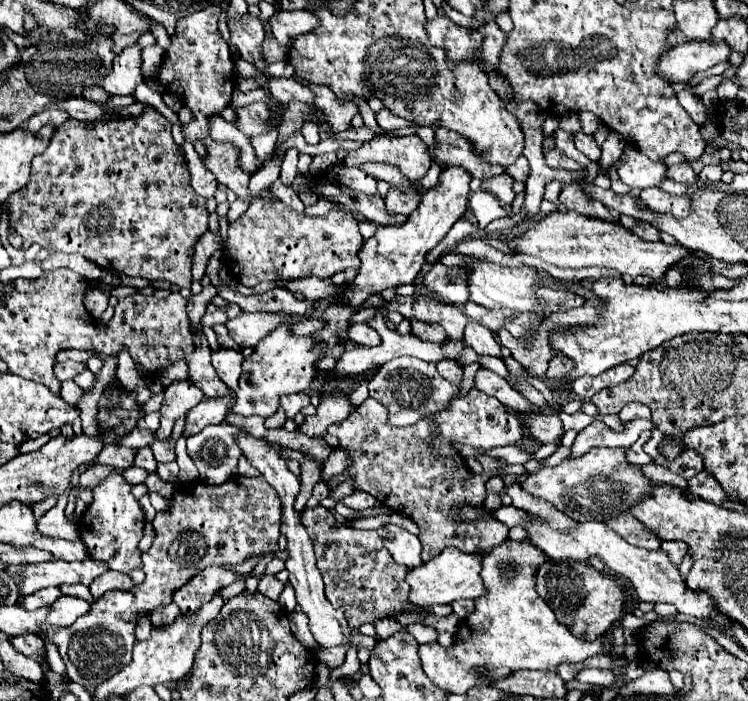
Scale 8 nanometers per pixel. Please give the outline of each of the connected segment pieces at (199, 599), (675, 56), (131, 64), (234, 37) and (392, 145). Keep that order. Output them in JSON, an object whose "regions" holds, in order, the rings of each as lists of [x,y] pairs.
{"regions":[[[[210,566],[198,572],[188,584],[172,592],[172,602],[180,608],[182,614],[192,614],[196,608],[200,608],[208,598],[212,598],[218,588],[224,588],[232,584],[234,580],[240,580],[244,576],[238,576],[230,570],[224,570],[220,566]]],[[[684,42],[662,54],[656,72],[668,82],[688,82],[694,74],[708,70],[718,62],[726,62],[732,50],[724,42]]],[[[140,46],[124,48],[112,64],[112,72],[104,78],[102,88],[114,96],[132,94],[136,84],[142,82],[142,50]]],[[[246,14],[238,22],[230,20],[228,28],[230,28],[230,40],[238,46],[240,56],[246,62],[250,62],[268,80],[270,76],[264,72],[268,62],[262,56],[262,42],[264,42],[262,22],[258,22],[258,18],[254,18],[254,16]]],[[[382,136],[370,142],[364,142],[358,150],[346,154],[342,166],[358,168],[360,164],[366,164],[366,162],[394,164],[400,168],[404,178],[416,180],[416,182],[428,172],[432,164],[424,142],[416,136],[402,136],[402,138]]]]}

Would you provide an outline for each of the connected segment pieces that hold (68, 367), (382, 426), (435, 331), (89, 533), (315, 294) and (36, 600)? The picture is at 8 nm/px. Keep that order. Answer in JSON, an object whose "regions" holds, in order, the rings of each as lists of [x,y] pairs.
{"regions":[[[[66,360],[66,362],[56,362],[54,364],[54,374],[58,380],[72,380],[76,374],[84,372],[86,364],[84,362],[74,362],[74,360]]],[[[472,388],[464,398],[456,398],[450,402],[450,406],[446,410],[442,410],[440,414],[436,414],[436,424],[438,424],[438,430],[432,426],[432,420],[422,420],[418,424],[412,424],[408,428],[394,428],[387,418],[387,410],[384,408],[382,402],[378,402],[372,397],[368,397],[360,406],[360,410],[356,410],[350,418],[346,418],[344,422],[340,424],[332,424],[330,426],[330,434],[334,434],[338,438],[338,446],[344,448],[350,456],[350,466],[324,480],[324,484],[334,490],[338,484],[346,482],[346,480],[354,480],[356,488],[372,494],[380,504],[388,506],[390,510],[394,512],[400,512],[408,518],[412,518],[418,528],[420,528],[420,542],[422,542],[422,560],[428,562],[430,558],[438,556],[444,548],[448,546],[454,546],[462,552],[476,552],[478,548],[480,550],[490,550],[492,546],[504,542],[508,538],[508,528],[498,522],[498,520],[492,520],[488,518],[488,524],[454,524],[450,520],[450,508],[452,506],[458,506],[458,504],[476,504],[476,506],[482,506],[482,500],[486,496],[486,480],[490,478],[488,472],[482,472],[482,474],[474,474],[468,466],[466,466],[466,460],[460,456],[456,444],[468,444],[472,446],[478,454],[486,454],[488,450],[492,448],[498,448],[498,446],[508,446],[508,444],[520,444],[522,440],[522,428],[518,424],[518,420],[512,416],[512,414],[506,414],[504,408],[500,406],[498,398],[494,396],[488,396],[476,388]]],[[[412,320],[412,334],[416,334],[420,340],[430,340],[430,342],[446,340],[446,334],[438,324],[422,324],[418,320]]],[[[114,468],[92,492],[94,502],[86,508],[82,522],[78,520],[80,536],[94,560],[104,560],[110,564],[110,570],[130,574],[130,570],[142,564],[138,544],[144,536],[144,512],[138,500],[132,496],[132,486],[124,480],[122,470]]],[[[302,278],[302,280],[290,280],[284,284],[286,290],[290,292],[302,292],[304,298],[308,300],[318,300],[318,298],[328,298],[336,294],[338,286],[334,286],[330,280],[318,280],[318,278]]],[[[46,588],[46,590],[38,590],[30,596],[24,596],[24,606],[26,610],[38,610],[38,608],[44,608],[44,606],[52,606],[52,602],[56,598],[60,598],[62,592],[58,588]]]]}

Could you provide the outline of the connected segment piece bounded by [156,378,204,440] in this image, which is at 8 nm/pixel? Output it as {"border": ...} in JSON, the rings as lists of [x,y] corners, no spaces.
{"border":[[[188,378],[166,386],[164,402],[160,408],[162,418],[160,418],[160,428],[156,432],[156,438],[158,440],[168,438],[172,432],[174,420],[178,420],[180,416],[186,416],[188,410],[192,410],[200,400],[204,400],[204,394],[200,394],[200,388],[192,386],[192,382],[188,382]]]}

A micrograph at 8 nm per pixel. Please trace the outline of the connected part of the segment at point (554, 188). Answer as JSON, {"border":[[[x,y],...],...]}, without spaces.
{"border":[[[550,180],[550,182],[546,182],[546,186],[544,186],[544,198],[558,206],[558,194],[560,194],[560,190],[562,190],[562,182]]]}

